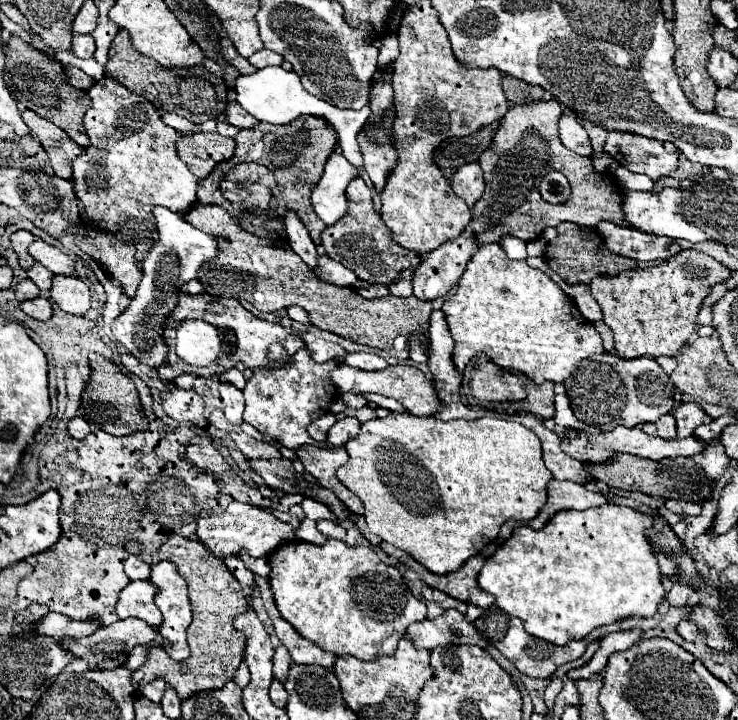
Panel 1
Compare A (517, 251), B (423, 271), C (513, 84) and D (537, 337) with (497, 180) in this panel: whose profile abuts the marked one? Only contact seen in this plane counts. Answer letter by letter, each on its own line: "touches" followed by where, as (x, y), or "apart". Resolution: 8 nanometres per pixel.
A: touches (514, 236)
B: touches (476, 234)
C: touches (528, 101)
D: touches (489, 242)

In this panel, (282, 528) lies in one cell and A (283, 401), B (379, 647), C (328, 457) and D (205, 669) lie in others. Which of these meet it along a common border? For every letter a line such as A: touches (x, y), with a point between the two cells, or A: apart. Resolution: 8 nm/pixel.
A: apart
B: touches (278, 545)
C: apart
D: touches (210, 549)

